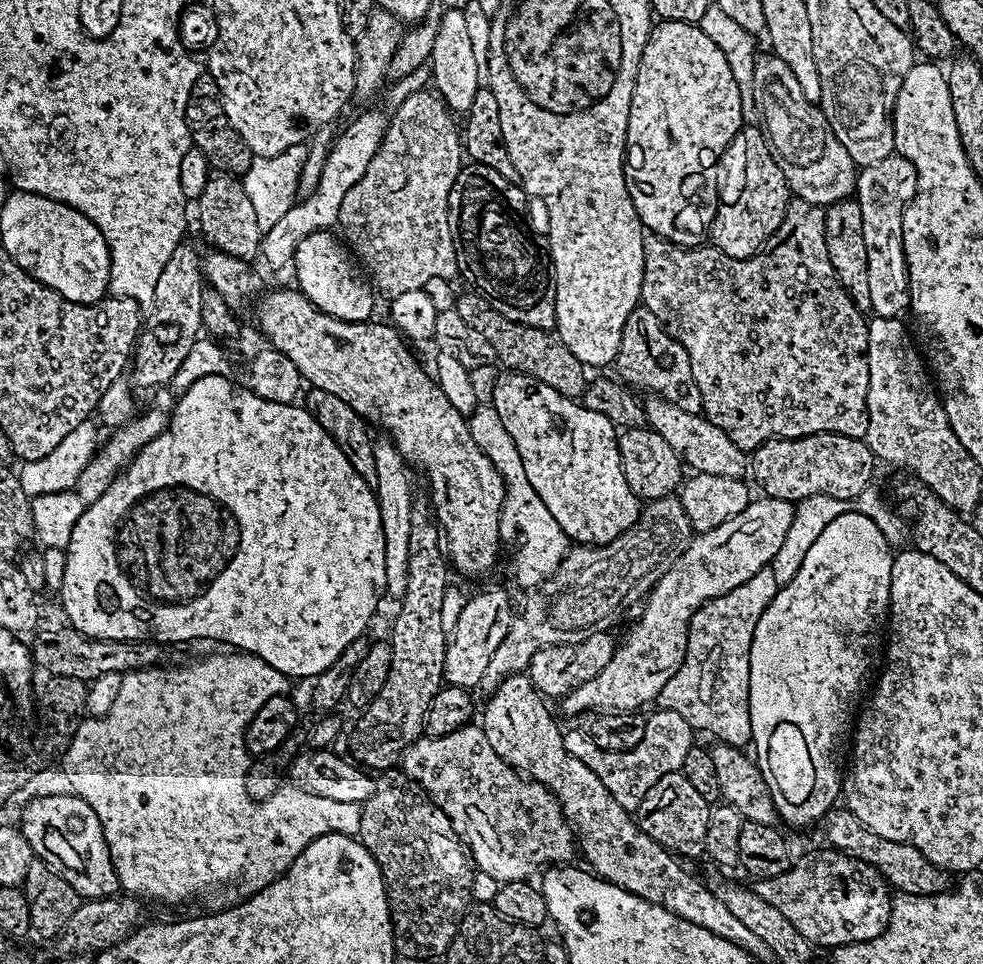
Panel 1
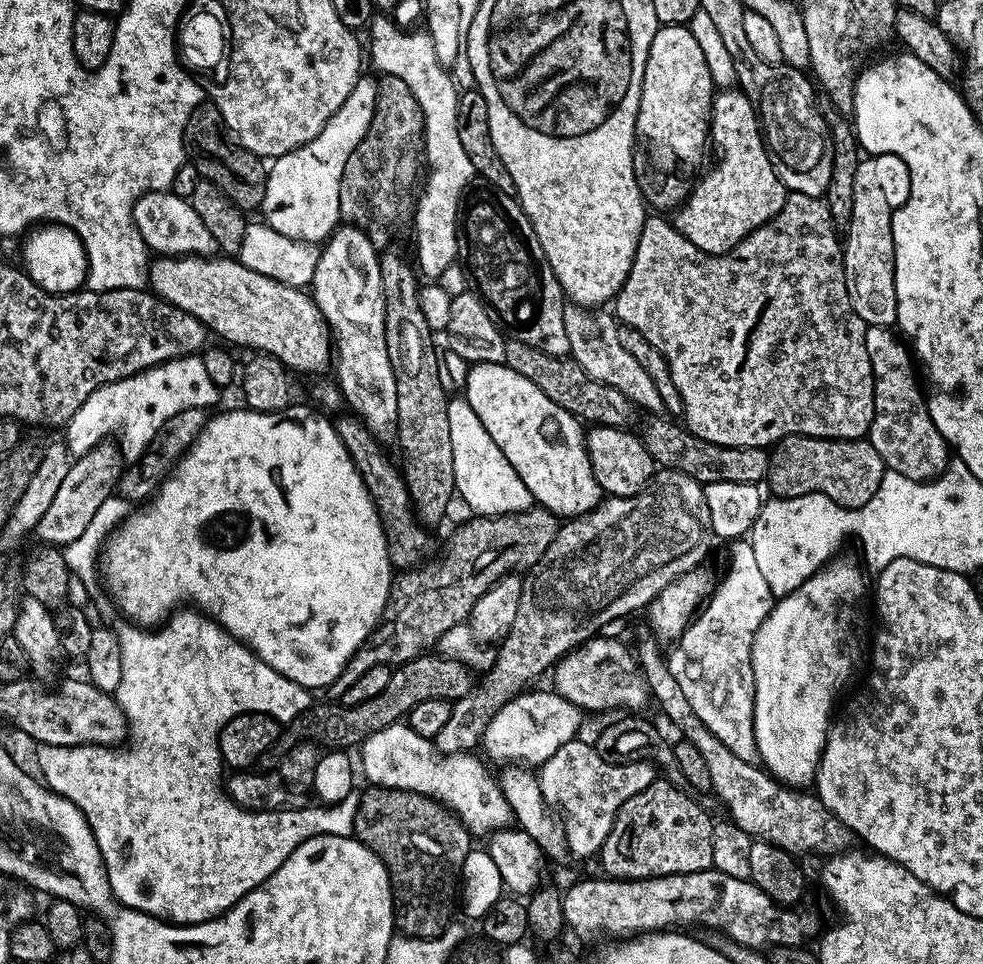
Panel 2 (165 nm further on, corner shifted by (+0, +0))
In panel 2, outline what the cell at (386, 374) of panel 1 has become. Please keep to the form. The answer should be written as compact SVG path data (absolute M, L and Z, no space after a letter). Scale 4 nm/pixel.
M198 256L158 258L150 268L150 288L161 301L171 304L174 308L180 308L183 312L189 312L200 320L205 329L212 331L213 328L218 335L225 336L220 338L229 345L241 344L244 348L256 348L252 350L281 360L284 367L293 373L324 372L331 360L333 363L334 340L330 335L330 327L311 295L304 288L292 288L274 278L266 278L266 274L250 270L240 263L239 259Z

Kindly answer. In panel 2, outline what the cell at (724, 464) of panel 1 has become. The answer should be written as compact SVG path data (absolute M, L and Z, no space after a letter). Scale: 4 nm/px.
M568 306L564 309L564 321L566 322L566 338L570 338L570 356L576 363L590 374L598 382L606 386L614 386L633 405L636 404L648 414L660 414L665 411L665 397L660 395L660 388L652 381L650 374L646 374L644 367L634 358L634 354L629 354L618 342L616 333L618 324L611 315L591 316L591 311L580 306Z

